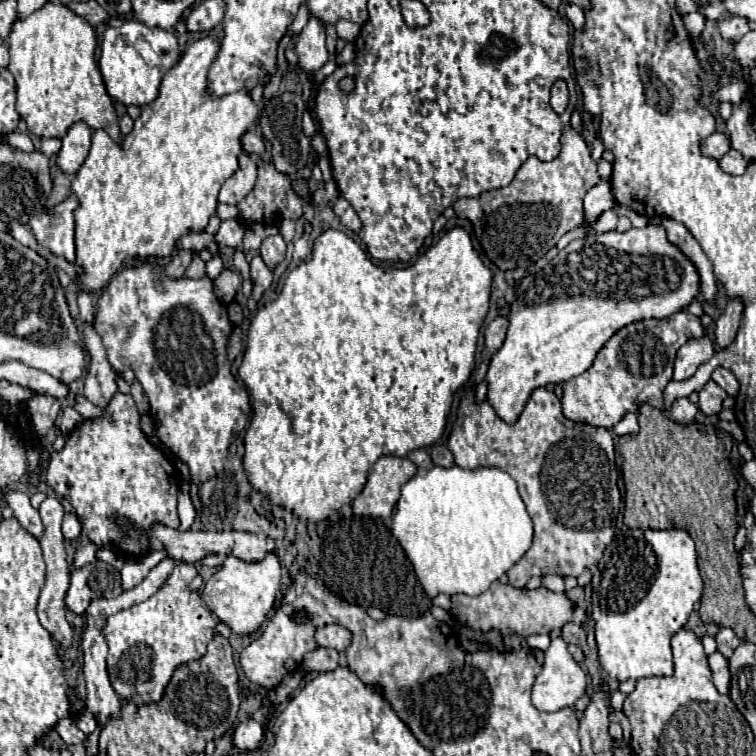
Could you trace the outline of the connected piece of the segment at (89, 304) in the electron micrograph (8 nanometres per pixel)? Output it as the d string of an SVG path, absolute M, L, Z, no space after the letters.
M80 288L78 290L78 308L80 308L80 318L84 322L94 322L94 294Z

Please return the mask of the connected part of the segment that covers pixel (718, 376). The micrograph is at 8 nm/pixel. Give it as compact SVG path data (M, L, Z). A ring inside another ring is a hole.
M716 368L714 374L712 374L712 380L718 382L718 386L722 386L722 388L728 392L728 396L736 396L736 394L738 394L740 384L738 384L736 376L734 376L730 370L726 370L726 368Z

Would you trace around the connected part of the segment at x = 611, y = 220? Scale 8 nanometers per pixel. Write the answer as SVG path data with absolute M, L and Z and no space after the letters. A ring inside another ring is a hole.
M610 210L606 214L602 214L594 226L594 232L608 232L608 230L616 230L616 224L618 224L618 216Z

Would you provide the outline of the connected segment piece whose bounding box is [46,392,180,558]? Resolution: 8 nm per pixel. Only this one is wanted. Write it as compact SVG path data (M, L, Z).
M116 392L102 410L102 416L84 420L68 434L64 450L50 454L46 482L60 496L70 500L92 542L112 544L116 552L126 556L140 558L146 552L134 536L130 538L130 532L128 538L122 534L122 528L110 514L124 514L142 528L154 522L180 526L176 512L180 474L162 450L142 432L140 414L130 394Z

